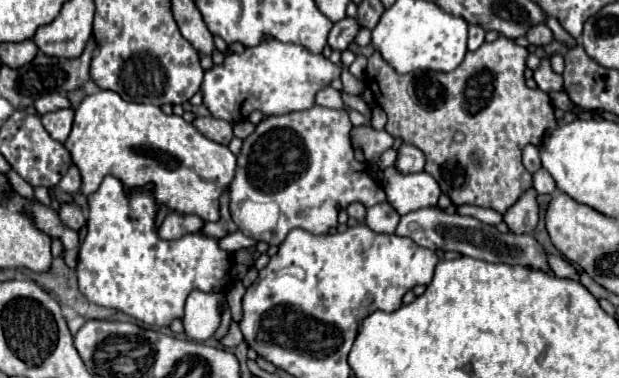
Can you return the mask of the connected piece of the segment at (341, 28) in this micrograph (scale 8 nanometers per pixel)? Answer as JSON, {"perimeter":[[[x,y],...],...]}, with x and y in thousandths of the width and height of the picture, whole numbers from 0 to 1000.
{"perimeter":[[[556,45],[553,56],[540,61],[540,71],[533,82],[533,98],[530,98],[530,119],[536,130],[556,135],[572,108],[578,82],[582,82],[582,61],[575,50],[569,50],[569,45]]]}

